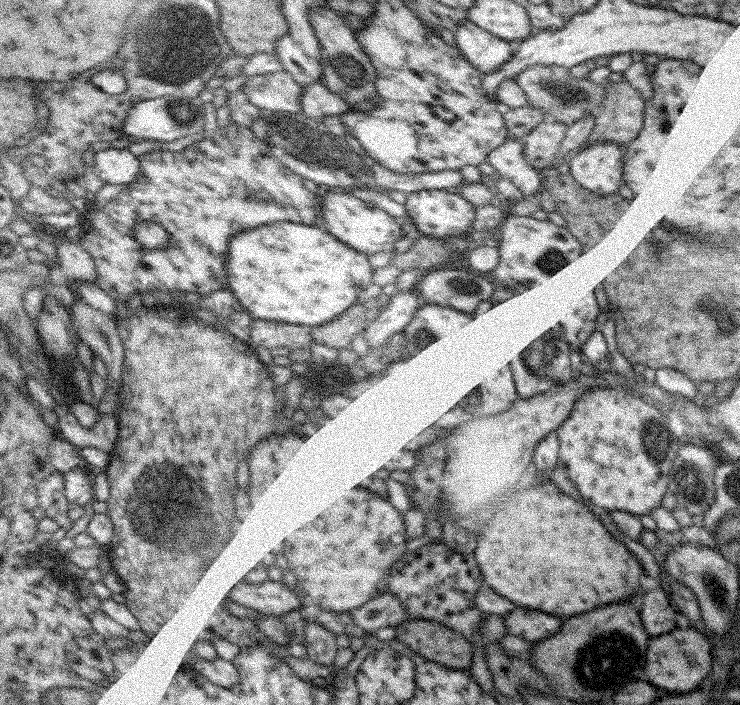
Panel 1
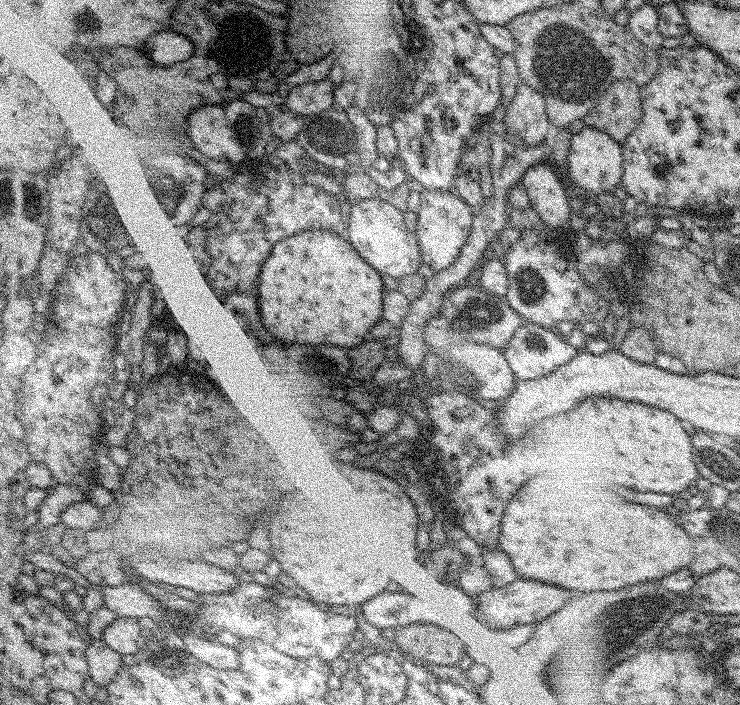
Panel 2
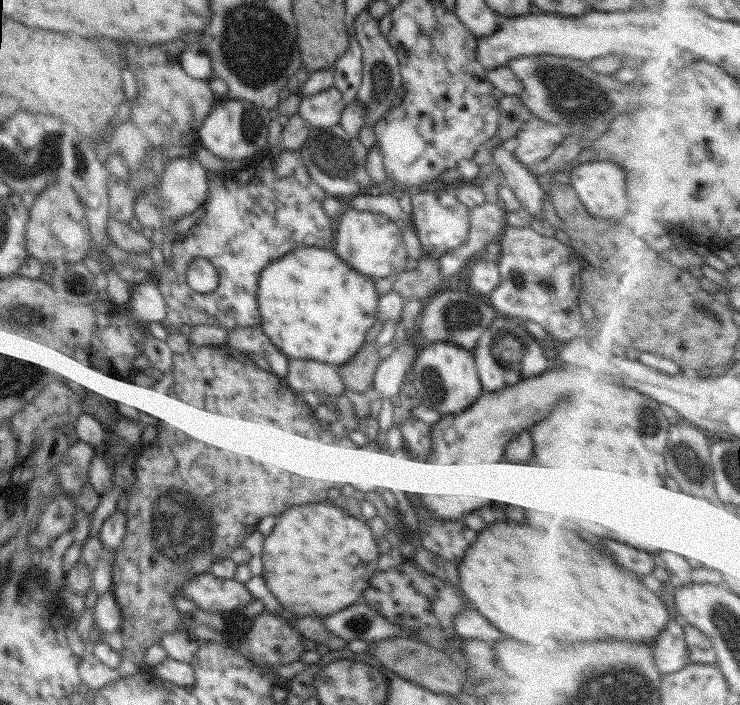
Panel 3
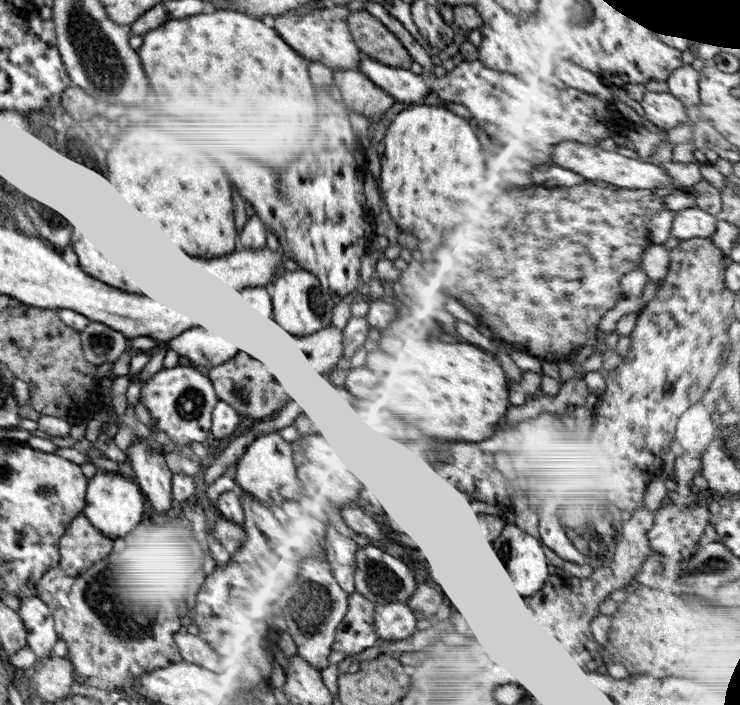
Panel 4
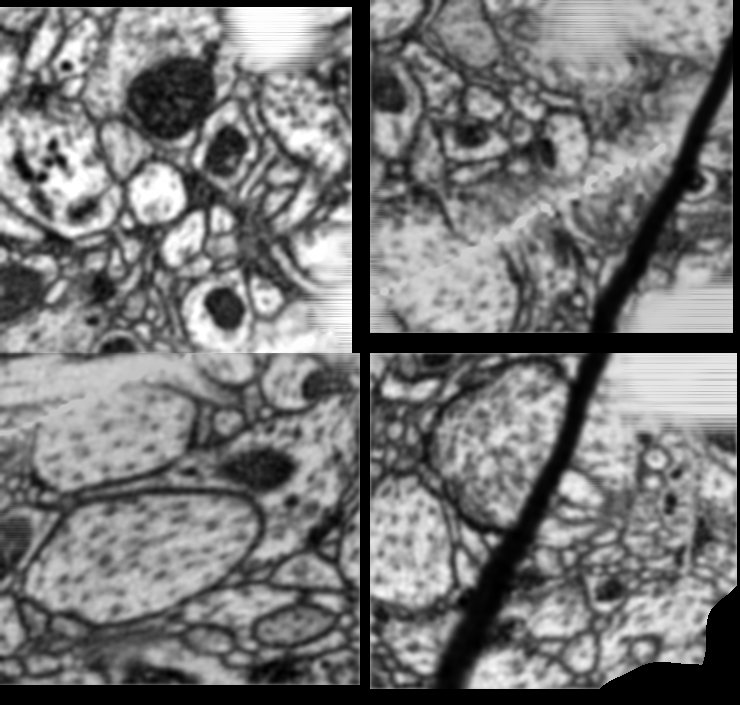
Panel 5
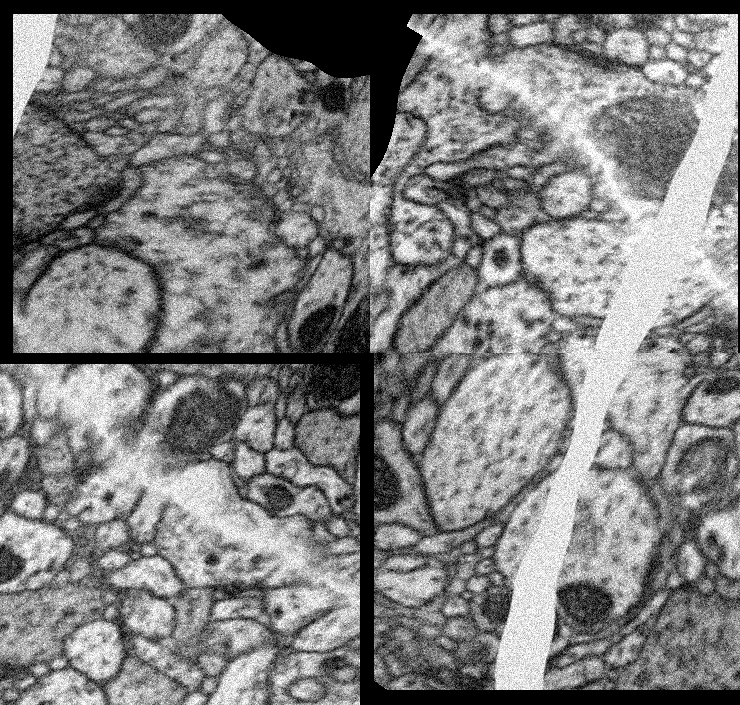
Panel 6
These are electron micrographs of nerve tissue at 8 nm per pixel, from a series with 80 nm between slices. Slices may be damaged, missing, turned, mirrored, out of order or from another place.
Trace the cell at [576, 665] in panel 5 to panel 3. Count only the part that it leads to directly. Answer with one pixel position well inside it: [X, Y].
[95, 675]

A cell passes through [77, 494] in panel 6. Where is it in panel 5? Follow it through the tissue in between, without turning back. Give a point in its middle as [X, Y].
[319, 250]

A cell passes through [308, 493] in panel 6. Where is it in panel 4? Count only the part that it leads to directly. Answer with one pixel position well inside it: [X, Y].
[316, 603]

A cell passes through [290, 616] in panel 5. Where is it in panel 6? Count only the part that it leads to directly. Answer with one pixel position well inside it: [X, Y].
[426, 324]

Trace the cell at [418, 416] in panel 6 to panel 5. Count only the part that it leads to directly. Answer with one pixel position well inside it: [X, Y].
[236, 608]

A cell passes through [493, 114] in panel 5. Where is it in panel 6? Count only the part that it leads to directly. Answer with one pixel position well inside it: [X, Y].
[255, 429]

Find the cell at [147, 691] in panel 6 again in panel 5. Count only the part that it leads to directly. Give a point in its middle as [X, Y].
[121, 148]

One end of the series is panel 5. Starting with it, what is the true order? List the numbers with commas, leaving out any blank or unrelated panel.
5, 4, 2, 3, 1, 6

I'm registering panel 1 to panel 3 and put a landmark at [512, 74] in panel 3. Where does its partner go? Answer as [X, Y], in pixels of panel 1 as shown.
[516, 91]

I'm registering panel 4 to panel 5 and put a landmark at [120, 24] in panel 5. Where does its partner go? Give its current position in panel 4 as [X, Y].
[70, 656]

